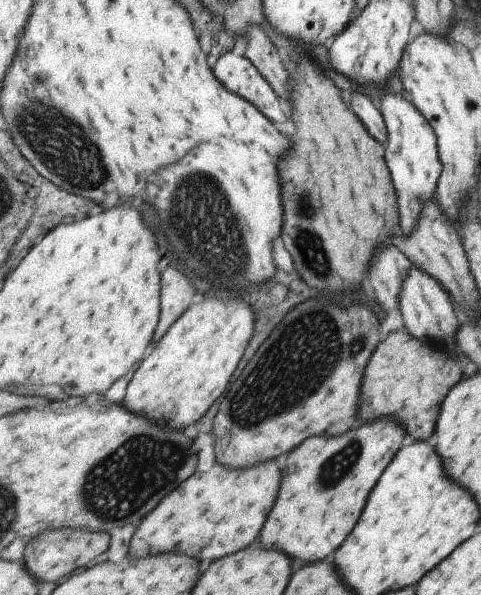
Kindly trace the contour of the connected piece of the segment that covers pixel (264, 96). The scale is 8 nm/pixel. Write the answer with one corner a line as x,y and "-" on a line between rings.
227,52
219,59
215,72
230,91
254,102
272,121
286,123
291,119
286,101
250,58

